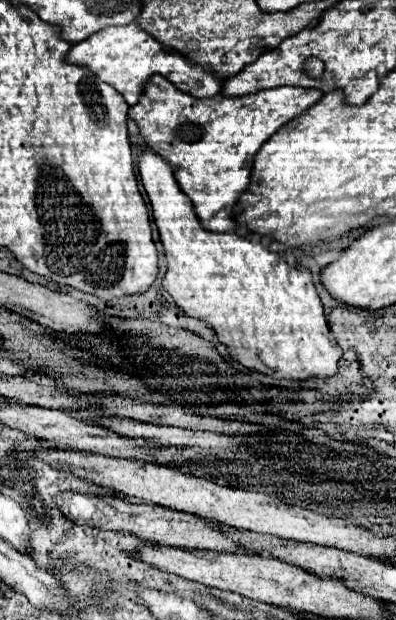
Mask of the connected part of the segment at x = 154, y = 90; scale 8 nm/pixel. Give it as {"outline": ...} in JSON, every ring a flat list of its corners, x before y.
{"outline":[[153,75,149,77,145,85,145,93,139,99,139,103,135,107,129,107,129,115,139,125,147,147,159,153,163,159,167,159,169,165,173,165,175,179,181,191,193,201,193,207,195,207,195,213,201,225,209,231,223,233,223,231,233,231,239,225,239,221,235,219,235,207,239,203,239,197,249,187,251,165,261,145,275,131,287,125,291,119,295,119,297,115,307,111,311,105,315,105,321,97,323,97,323,91,319,89,283,85,283,87,265,89,265,91,257,91,257,93,241,95,241,97,227,97,219,93,217,97,197,99,185,91,177,91,177,87,165,77]]}

